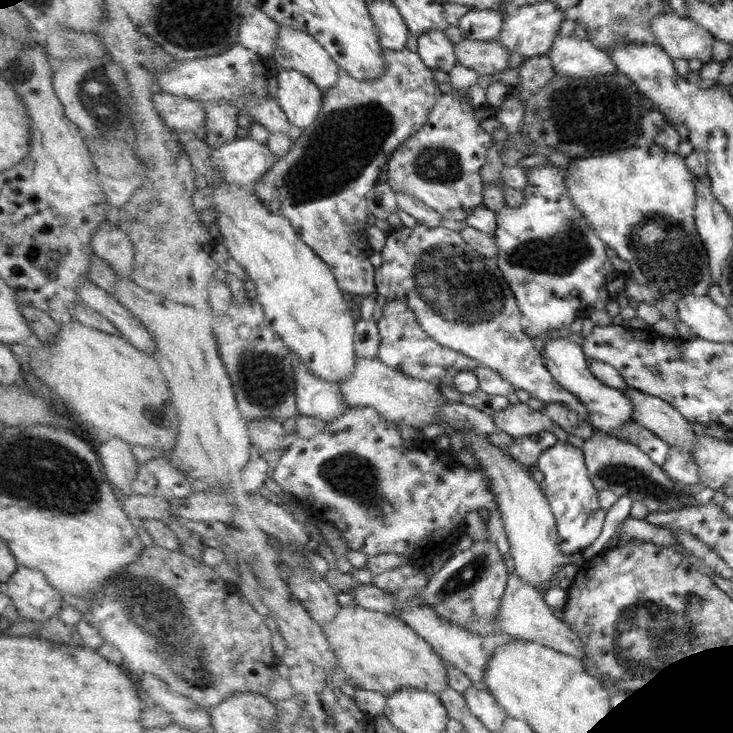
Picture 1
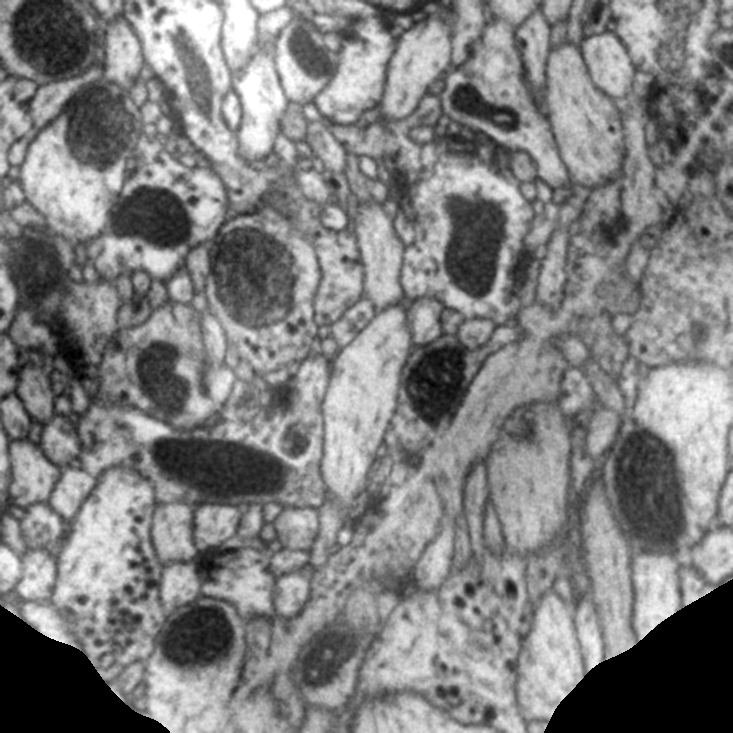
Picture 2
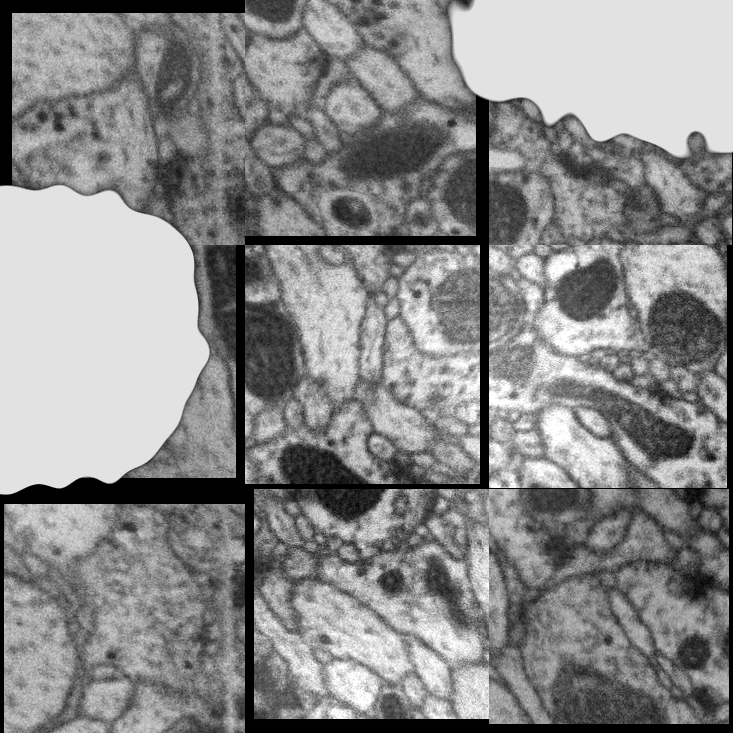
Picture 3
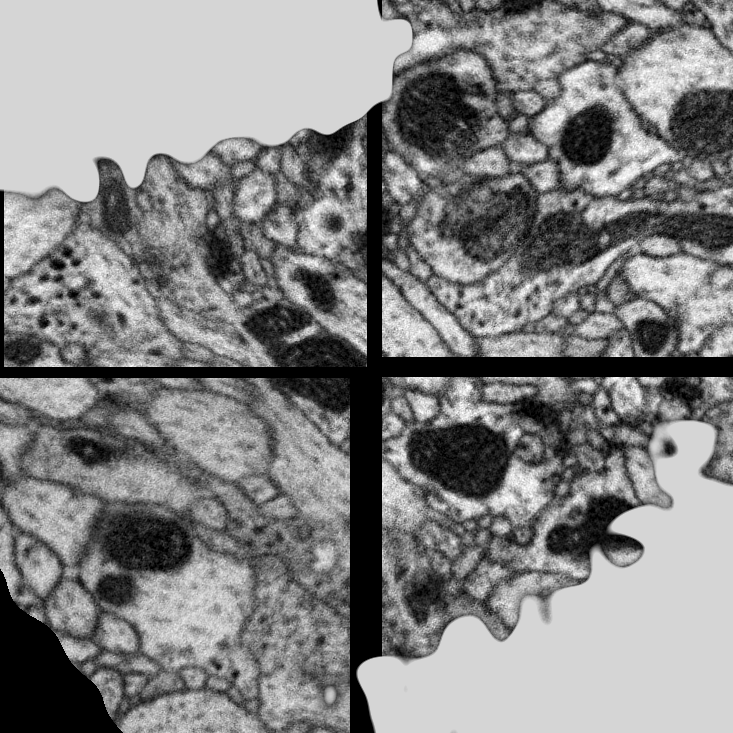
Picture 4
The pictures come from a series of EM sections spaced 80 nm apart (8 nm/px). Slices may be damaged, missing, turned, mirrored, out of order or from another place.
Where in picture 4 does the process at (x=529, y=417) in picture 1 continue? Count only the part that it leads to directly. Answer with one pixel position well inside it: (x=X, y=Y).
(x=598, y=326)

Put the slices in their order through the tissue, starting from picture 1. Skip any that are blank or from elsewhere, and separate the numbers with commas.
1, 2, 3, 4

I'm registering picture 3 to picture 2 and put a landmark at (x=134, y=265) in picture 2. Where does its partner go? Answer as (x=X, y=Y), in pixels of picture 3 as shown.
(x=573, y=248)

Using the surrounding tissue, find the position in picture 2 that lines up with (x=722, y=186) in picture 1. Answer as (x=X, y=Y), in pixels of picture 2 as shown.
(x=17, y=123)

